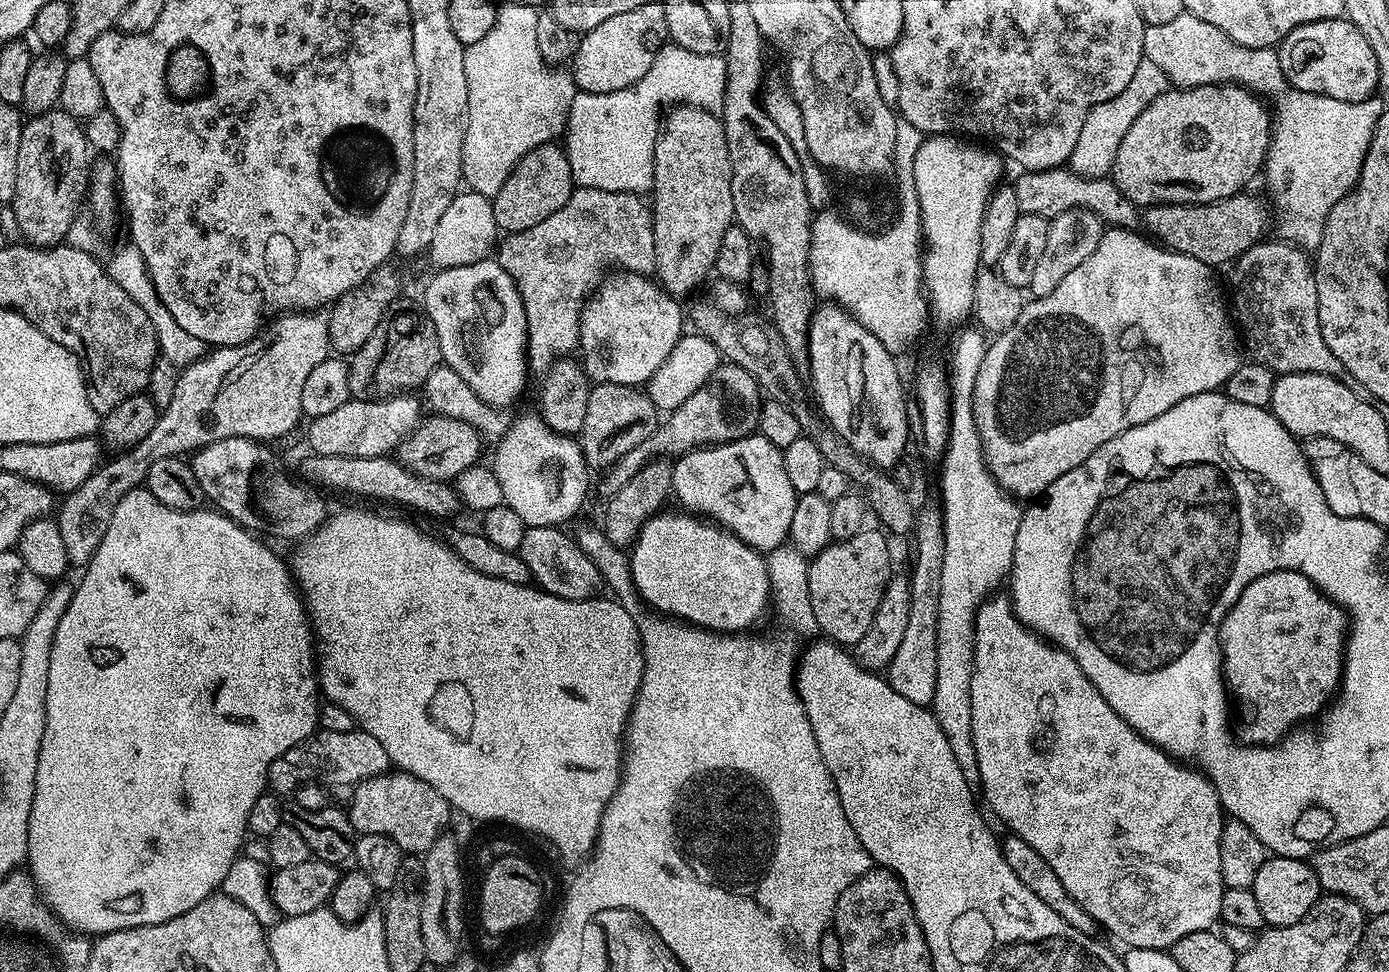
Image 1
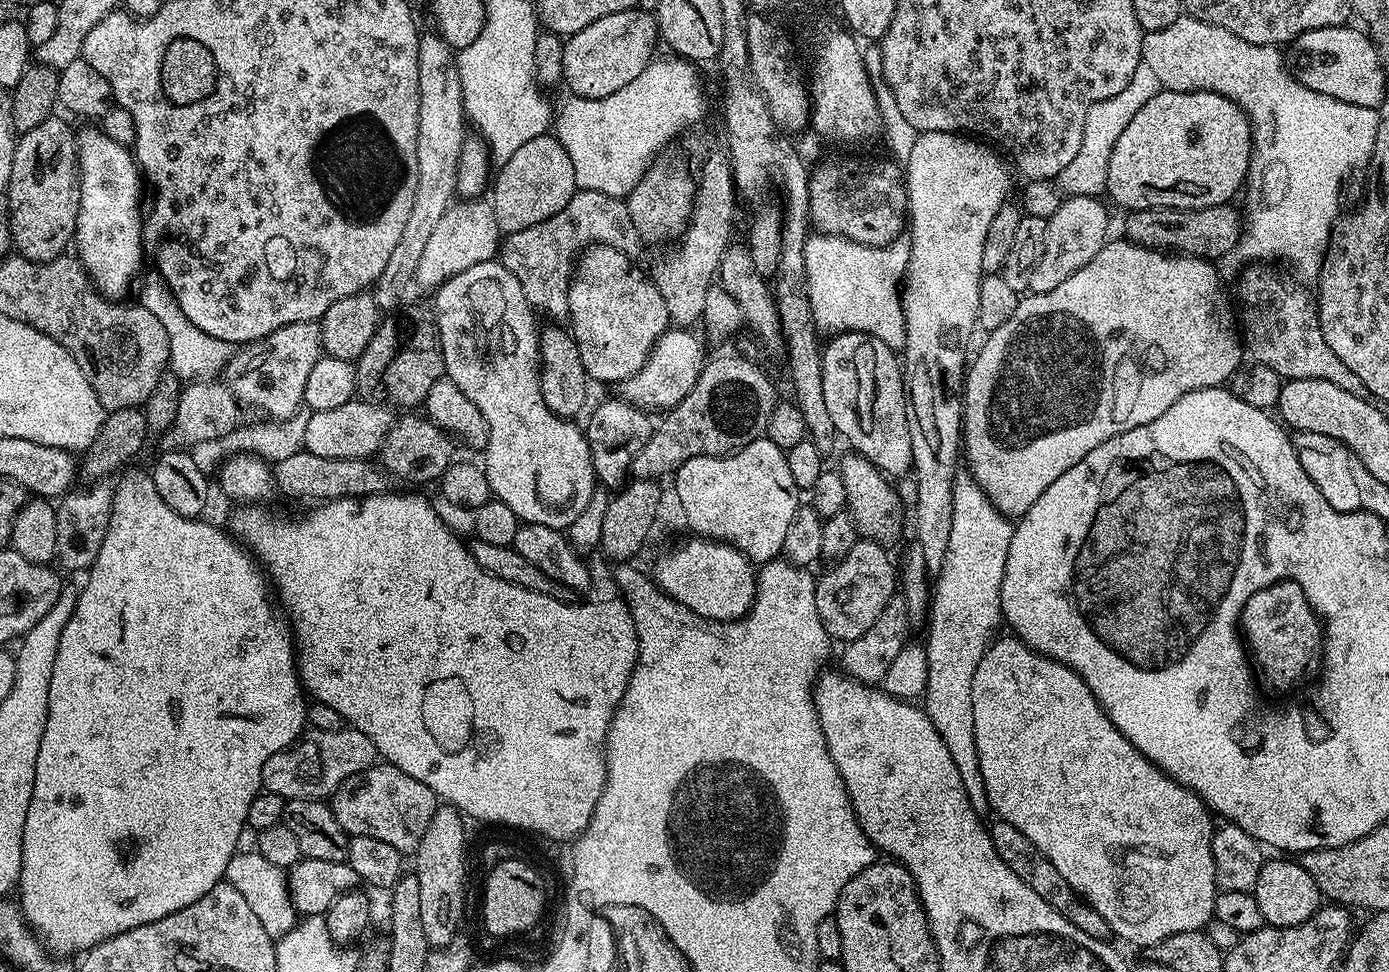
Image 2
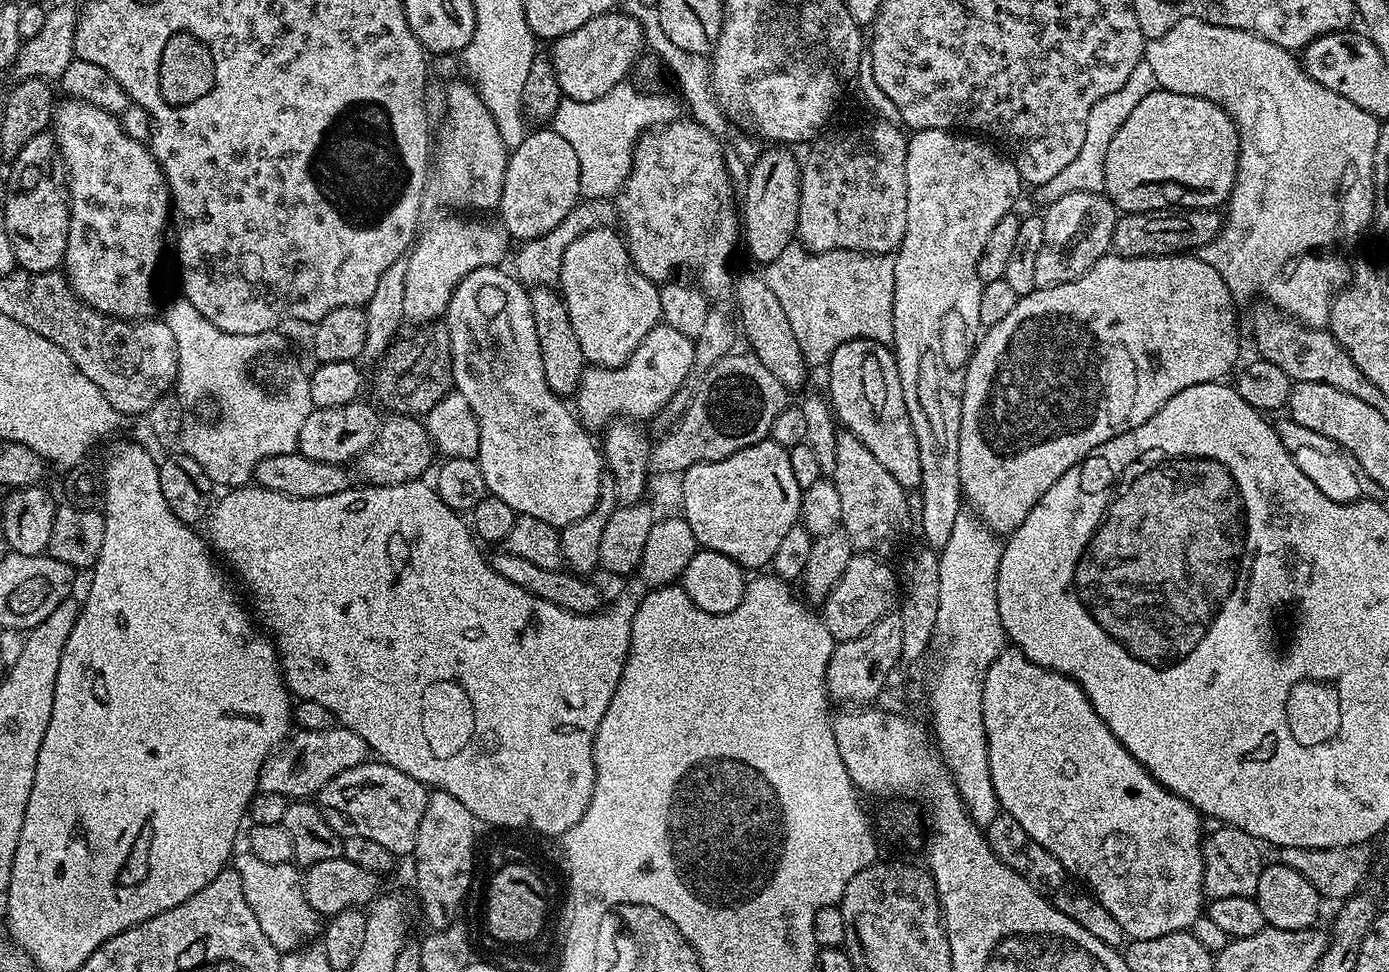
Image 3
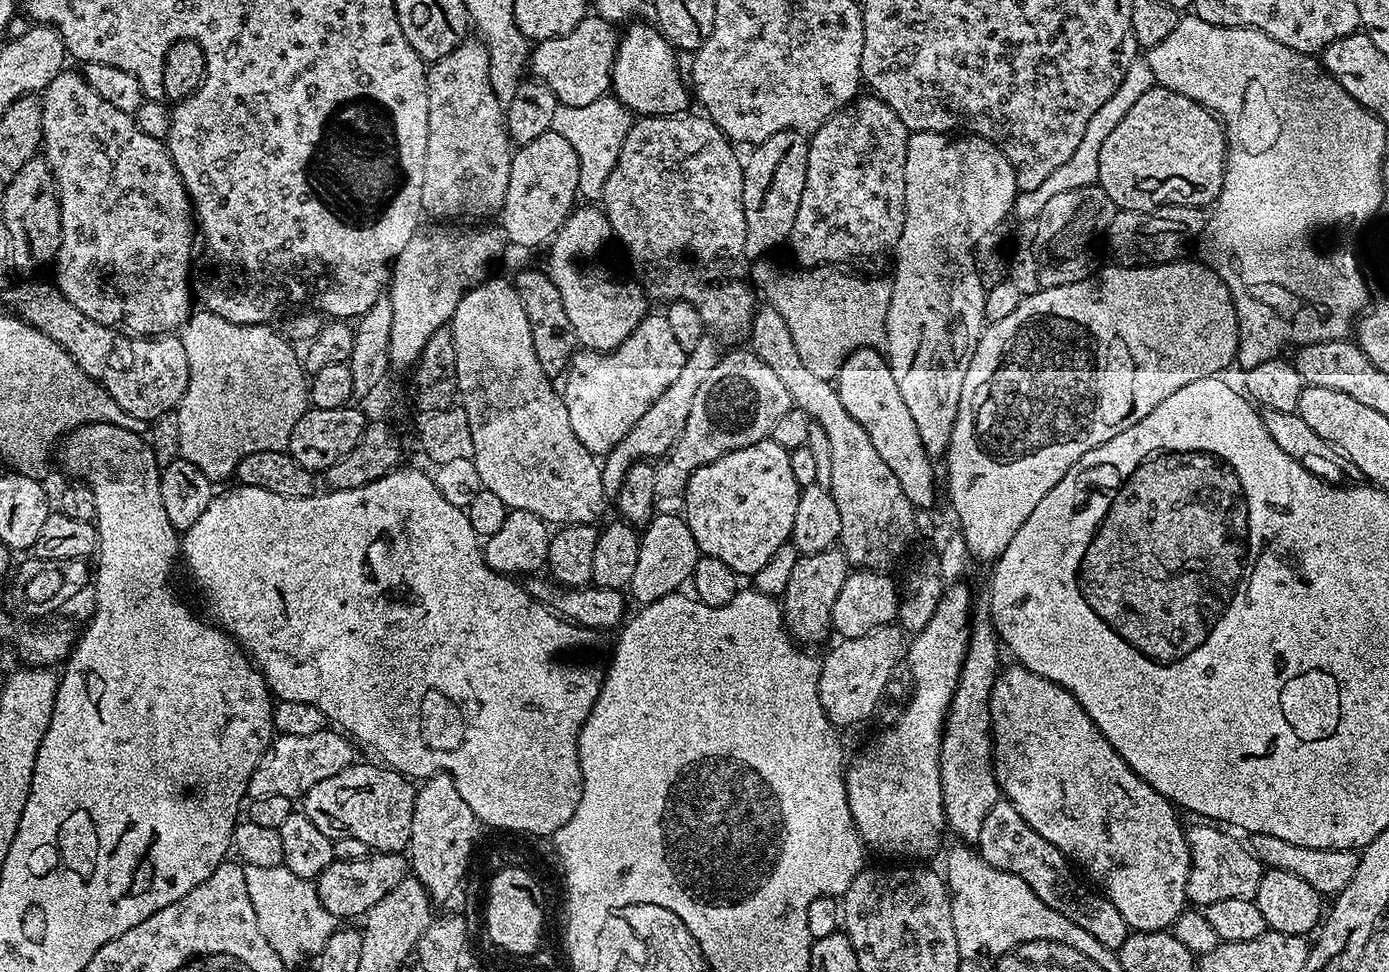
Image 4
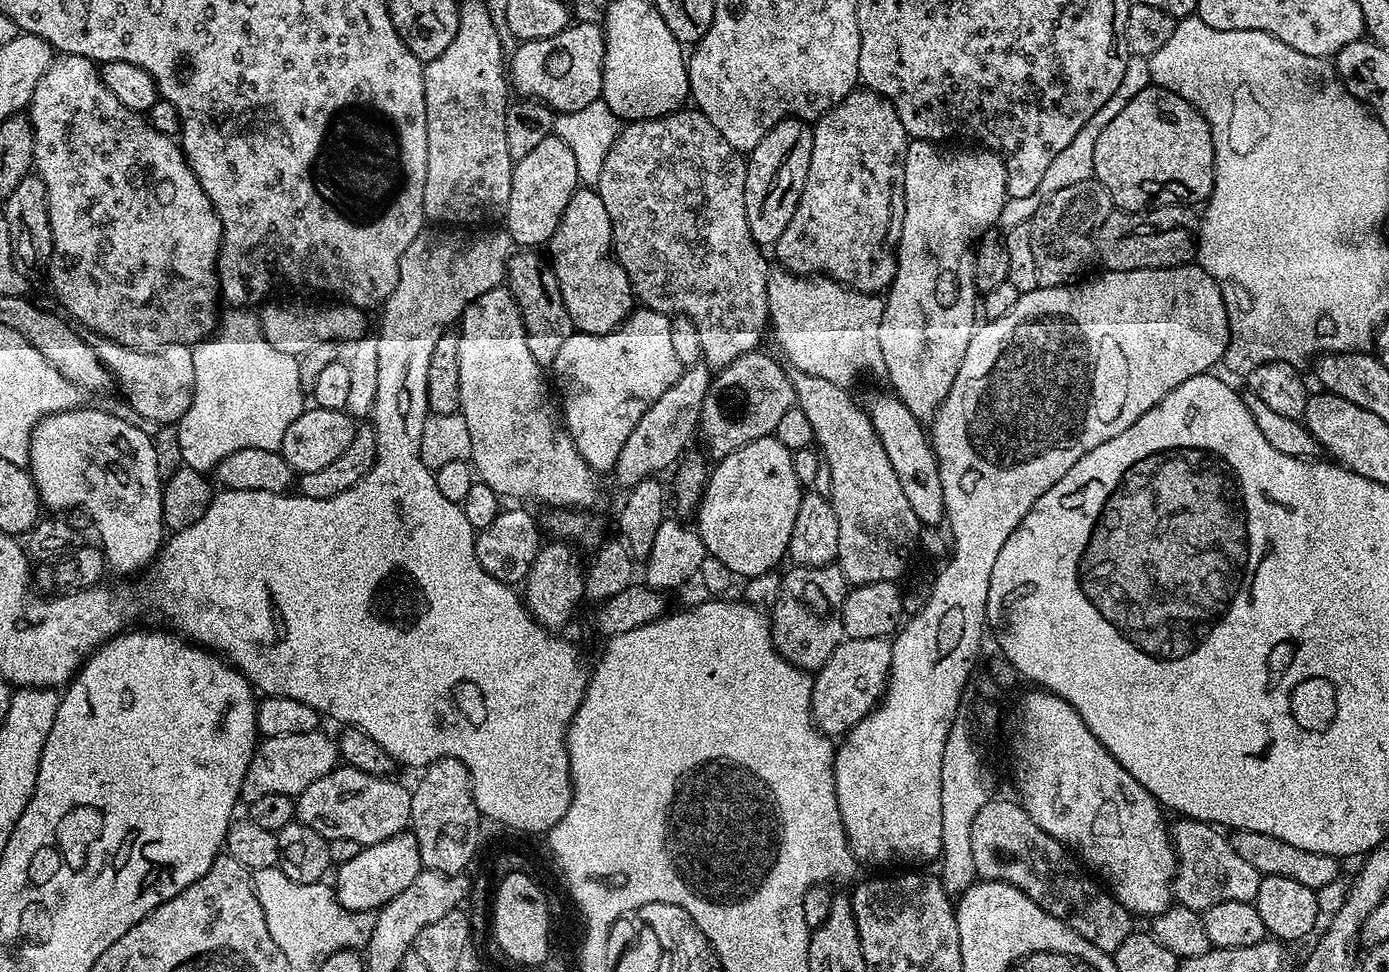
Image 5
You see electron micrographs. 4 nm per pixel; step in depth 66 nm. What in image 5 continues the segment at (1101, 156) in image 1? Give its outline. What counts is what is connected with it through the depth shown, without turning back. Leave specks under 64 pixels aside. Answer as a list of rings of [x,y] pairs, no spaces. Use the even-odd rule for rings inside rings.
[[[1129,55],[1126,74],[1122,74],[1122,86],[1118,86],[1118,90],[1114,90],[1114,94],[1110,94],[1110,102],[1106,102],[1106,106],[1102,106],[1102,110],[1098,110],[1094,114],[1094,118],[1090,118],[1090,122],[1086,122],[1086,126],[1082,126],[1082,130],[1078,130],[1078,134],[1074,134],[1074,142],[1070,142],[1070,146],[1066,146],[1066,150],[1062,150],[1062,154],[1058,154],[1058,158],[1054,158],[1054,162],[1050,162],[1050,167],[1047,168],[1042,182],[1038,182],[1038,190],[1034,190],[1034,194],[1030,194],[1026,198],[1009,196],[1005,200],[1000,211],[999,227],[1004,227],[1004,230],[1025,227],[1038,210],[1038,206],[1042,206],[1042,202],[1046,202],[1046,198],[1050,198],[1050,194],[1058,194],[1058,190],[1063,190],[1066,186],[1074,186],[1074,182],[1086,182],[1093,179],[1094,146],[1098,143],[1098,134],[1102,134],[1102,130],[1106,130],[1106,126],[1110,126],[1110,122],[1114,122],[1115,116],[1122,114],[1123,108],[1130,102],[1130,98],[1134,98],[1134,94],[1149,87],[1151,78],[1148,60],[1142,56]]]

